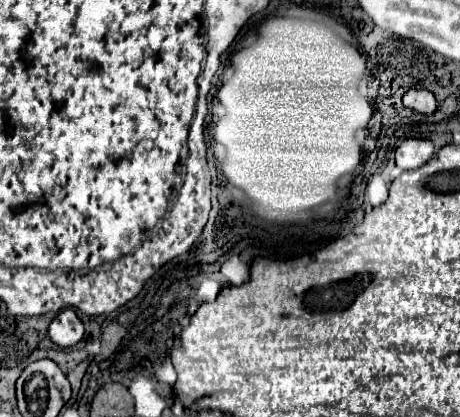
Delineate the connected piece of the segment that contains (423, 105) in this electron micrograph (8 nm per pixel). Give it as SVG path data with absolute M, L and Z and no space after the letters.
M410 89L404 97L402 97L402 103L404 107L420 113L420 115L432 115L436 111L436 99L430 91L422 89L422 91L416 91L416 89Z

